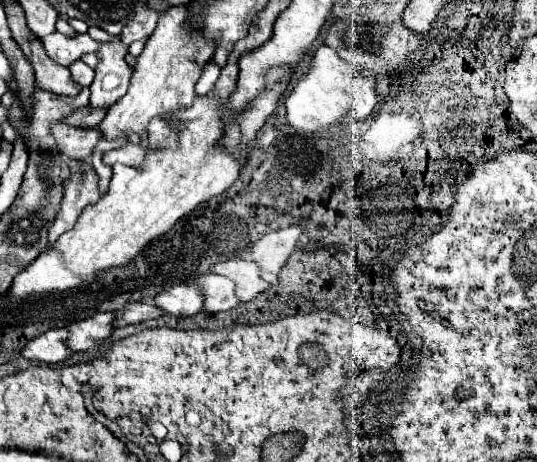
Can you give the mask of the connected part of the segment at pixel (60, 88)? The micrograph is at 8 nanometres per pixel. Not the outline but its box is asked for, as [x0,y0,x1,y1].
[28,34,82,96]

